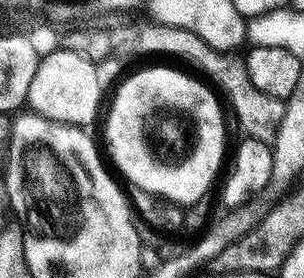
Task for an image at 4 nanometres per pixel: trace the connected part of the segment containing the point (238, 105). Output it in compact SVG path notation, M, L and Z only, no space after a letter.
M147 24L140 30L140 34L132 34L128 38L128 50L132 54L169 54L172 58L185 58L192 66L201 70L199 73L205 79L211 80L218 87L219 93L232 105L232 114L240 125L240 130L245 139L261 144L268 144L273 141L282 124L284 115L285 99L268 97L258 92L250 84L248 73L244 68L243 61L239 57L216 51L206 44L194 32L186 32L182 28L173 26L157 26Z

